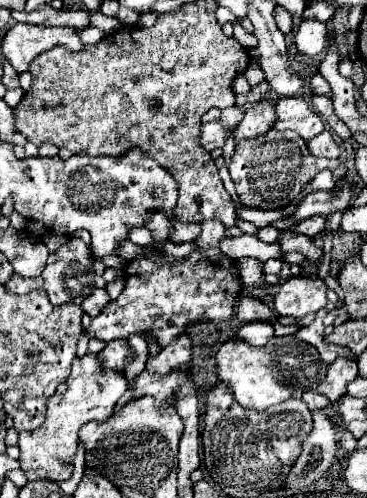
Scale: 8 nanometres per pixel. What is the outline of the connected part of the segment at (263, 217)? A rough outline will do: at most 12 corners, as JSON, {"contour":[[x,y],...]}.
{"contour":[[296,199],[284,211],[262,211],[238,205],[238,217],[266,227],[272,221],[282,219],[286,213],[294,211],[300,199]]}

